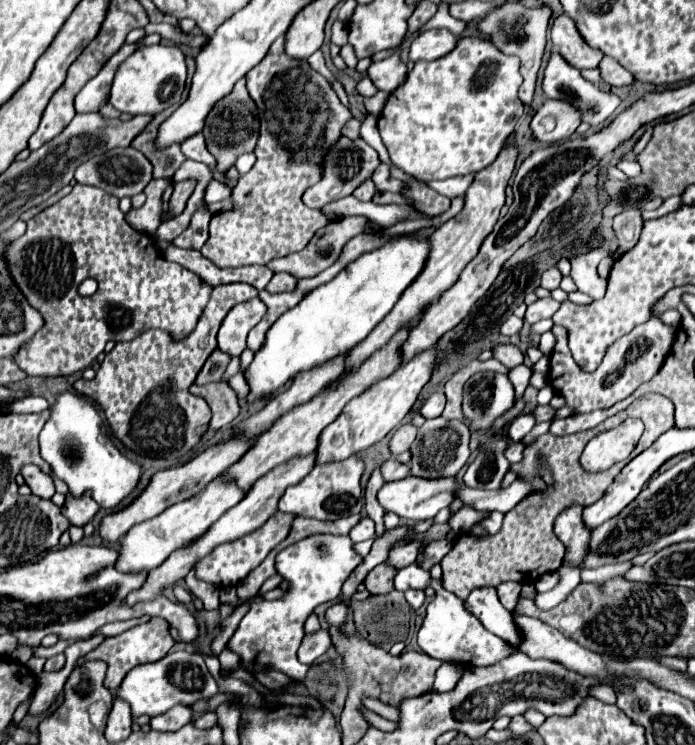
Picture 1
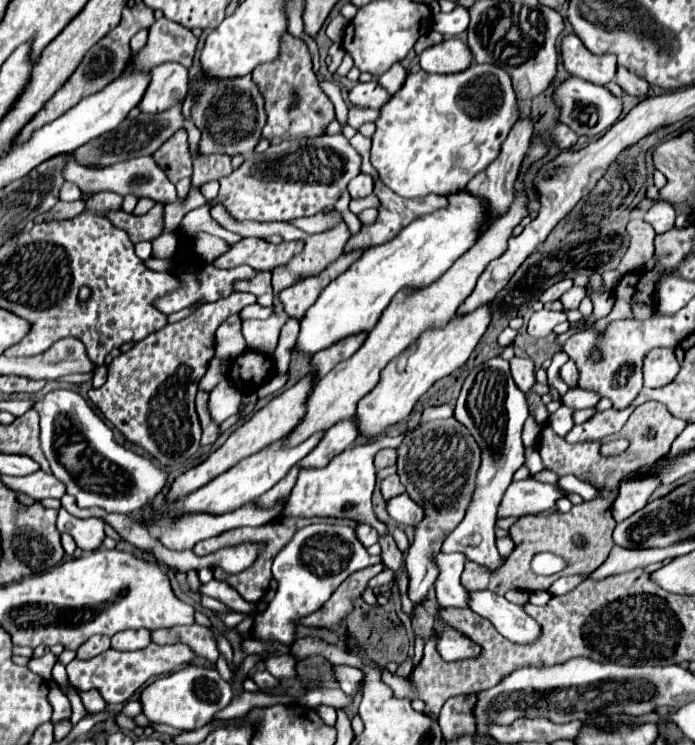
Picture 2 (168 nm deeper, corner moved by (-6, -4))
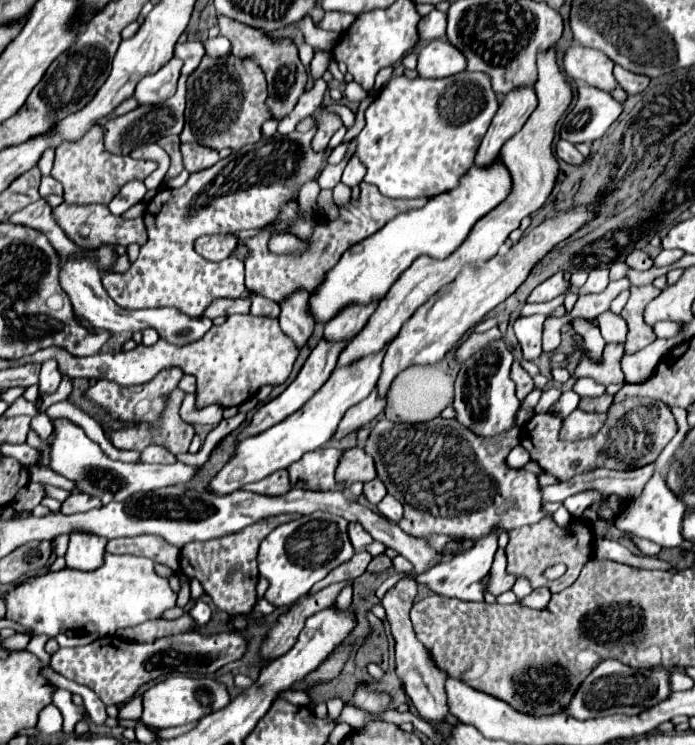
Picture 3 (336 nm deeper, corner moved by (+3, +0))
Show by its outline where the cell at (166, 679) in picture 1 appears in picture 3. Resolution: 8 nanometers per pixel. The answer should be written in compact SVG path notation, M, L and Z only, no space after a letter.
M171 676L155 686L151 686L143 694L143 724L147 728L173 728L173 726L183 726L189 722L195 722L209 712L221 710L229 704L229 692L225 684L211 680L211 678L189 678L189 676Z

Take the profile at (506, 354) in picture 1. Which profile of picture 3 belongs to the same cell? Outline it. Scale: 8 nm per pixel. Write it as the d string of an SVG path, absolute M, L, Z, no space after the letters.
M519 362L513 364L513 368L511 368L511 378L513 378L513 382L517 384L517 398L519 398L519 400L523 400L523 398L535 388L533 378L519 366Z

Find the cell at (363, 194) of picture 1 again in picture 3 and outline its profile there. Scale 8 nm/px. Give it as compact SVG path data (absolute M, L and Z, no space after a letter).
M353 154L351 160L347 162L345 170L343 170L343 178L341 178L341 182L353 188L353 186L357 186L357 184L363 180L363 176L365 176L365 166L363 166L361 160L357 158L357 154Z

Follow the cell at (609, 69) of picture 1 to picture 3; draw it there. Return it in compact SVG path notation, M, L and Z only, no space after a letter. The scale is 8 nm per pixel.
M615 66L615 78L619 82L619 86L627 92L627 94L639 94L647 88L649 78L641 76L641 74L633 74L621 66Z

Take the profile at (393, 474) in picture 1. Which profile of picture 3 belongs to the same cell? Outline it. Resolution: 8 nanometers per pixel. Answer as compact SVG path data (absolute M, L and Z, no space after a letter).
M373 478L369 482L363 484L363 496L371 502L371 504L379 504L383 500L383 496L387 494L383 482L379 478Z

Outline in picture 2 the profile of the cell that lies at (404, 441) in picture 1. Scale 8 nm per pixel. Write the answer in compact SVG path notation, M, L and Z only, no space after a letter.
M382 448L382 450L376 454L374 464L376 464L376 468L380 470L380 468L386 468L386 466L394 464L394 462L396 462L396 458L398 458L396 448Z

